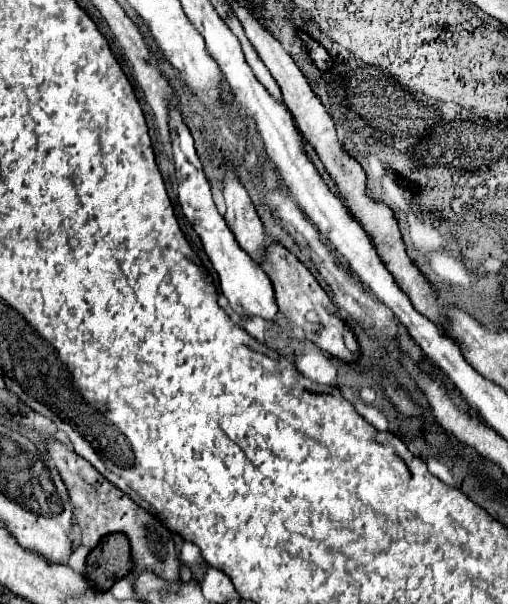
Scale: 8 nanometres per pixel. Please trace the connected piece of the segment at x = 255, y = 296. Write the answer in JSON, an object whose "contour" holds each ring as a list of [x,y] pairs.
{"contour":[[[170,107],[170,141],[172,141],[172,153],[174,153],[174,163],[176,163],[176,177],[178,177],[178,197],[180,197],[180,205],[182,211],[186,215],[186,219],[190,221],[190,225],[194,227],[194,231],[200,235],[202,245],[206,255],[212,261],[212,267],[216,269],[218,277],[220,277],[220,287],[222,287],[222,295],[228,299],[230,307],[248,317],[248,315],[258,315],[262,319],[272,319],[278,311],[276,301],[274,301],[274,291],[272,291],[272,283],[268,279],[268,275],[264,273],[264,269],[254,263],[246,251],[240,249],[240,245],[234,239],[234,233],[228,229],[224,217],[218,213],[214,201],[212,201],[212,193],[210,193],[210,183],[204,177],[200,159],[196,155],[194,149],[194,139],[190,135],[190,129],[186,127],[186,123],[182,121],[180,109],[178,107]]]}

